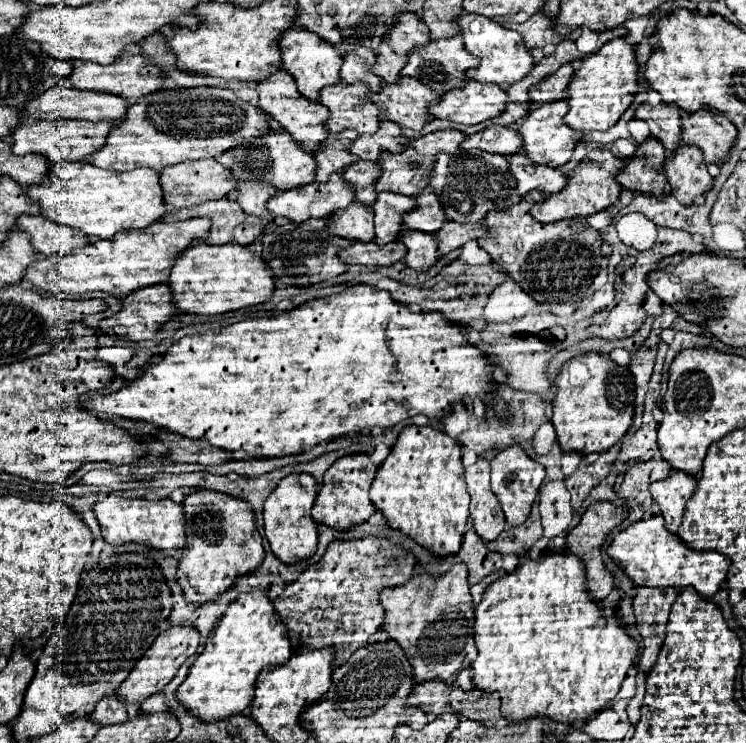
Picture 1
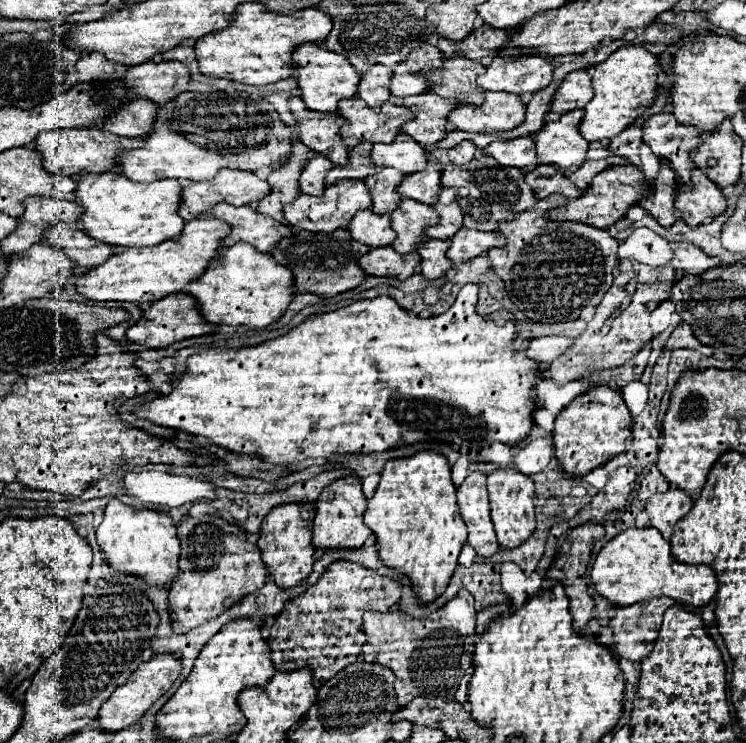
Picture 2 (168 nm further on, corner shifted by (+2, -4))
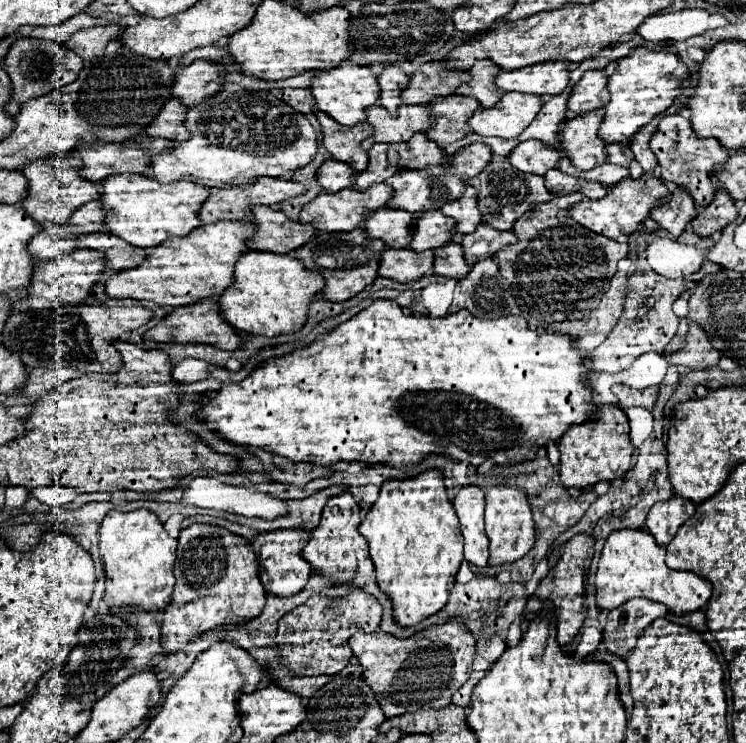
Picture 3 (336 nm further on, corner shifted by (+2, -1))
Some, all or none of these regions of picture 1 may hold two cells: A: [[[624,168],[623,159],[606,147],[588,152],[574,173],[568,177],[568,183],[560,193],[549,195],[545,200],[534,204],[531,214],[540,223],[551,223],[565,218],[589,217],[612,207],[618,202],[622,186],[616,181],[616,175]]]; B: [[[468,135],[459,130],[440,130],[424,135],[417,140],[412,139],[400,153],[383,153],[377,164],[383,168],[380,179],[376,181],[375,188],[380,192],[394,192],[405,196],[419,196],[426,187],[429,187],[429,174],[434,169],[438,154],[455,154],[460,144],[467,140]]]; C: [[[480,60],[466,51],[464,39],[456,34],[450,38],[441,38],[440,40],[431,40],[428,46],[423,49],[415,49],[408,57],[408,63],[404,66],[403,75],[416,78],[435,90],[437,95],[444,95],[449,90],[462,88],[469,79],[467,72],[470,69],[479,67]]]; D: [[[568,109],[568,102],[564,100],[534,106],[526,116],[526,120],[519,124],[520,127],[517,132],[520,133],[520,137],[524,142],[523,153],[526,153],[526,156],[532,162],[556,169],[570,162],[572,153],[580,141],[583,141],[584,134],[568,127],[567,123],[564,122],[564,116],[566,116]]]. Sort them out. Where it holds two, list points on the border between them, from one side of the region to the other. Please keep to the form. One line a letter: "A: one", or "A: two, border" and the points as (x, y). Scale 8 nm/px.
A: one
B: one
C: one
D: one

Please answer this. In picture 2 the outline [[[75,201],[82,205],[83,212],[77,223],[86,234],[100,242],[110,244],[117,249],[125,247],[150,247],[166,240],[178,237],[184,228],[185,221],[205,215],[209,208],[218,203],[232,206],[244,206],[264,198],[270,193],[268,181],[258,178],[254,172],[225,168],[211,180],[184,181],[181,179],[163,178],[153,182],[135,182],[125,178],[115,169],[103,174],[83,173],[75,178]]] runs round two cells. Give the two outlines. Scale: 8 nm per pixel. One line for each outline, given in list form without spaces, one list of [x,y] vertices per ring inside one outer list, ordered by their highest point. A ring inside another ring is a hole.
[[[225,168],[211,180],[205,181],[184,181],[181,189],[181,201],[177,210],[179,216],[185,221],[193,220],[205,215],[209,208],[218,203],[227,203],[232,206],[244,206],[264,198],[270,193],[268,181],[258,178],[254,172],[247,172],[238,169]]]
[[[115,169],[103,174],[83,173],[75,178],[75,201],[82,205],[83,212],[77,223],[86,234],[117,249],[125,247],[150,247],[178,237],[184,228],[185,220],[177,210],[181,201],[184,180],[163,178],[153,182],[135,182],[125,178]]]

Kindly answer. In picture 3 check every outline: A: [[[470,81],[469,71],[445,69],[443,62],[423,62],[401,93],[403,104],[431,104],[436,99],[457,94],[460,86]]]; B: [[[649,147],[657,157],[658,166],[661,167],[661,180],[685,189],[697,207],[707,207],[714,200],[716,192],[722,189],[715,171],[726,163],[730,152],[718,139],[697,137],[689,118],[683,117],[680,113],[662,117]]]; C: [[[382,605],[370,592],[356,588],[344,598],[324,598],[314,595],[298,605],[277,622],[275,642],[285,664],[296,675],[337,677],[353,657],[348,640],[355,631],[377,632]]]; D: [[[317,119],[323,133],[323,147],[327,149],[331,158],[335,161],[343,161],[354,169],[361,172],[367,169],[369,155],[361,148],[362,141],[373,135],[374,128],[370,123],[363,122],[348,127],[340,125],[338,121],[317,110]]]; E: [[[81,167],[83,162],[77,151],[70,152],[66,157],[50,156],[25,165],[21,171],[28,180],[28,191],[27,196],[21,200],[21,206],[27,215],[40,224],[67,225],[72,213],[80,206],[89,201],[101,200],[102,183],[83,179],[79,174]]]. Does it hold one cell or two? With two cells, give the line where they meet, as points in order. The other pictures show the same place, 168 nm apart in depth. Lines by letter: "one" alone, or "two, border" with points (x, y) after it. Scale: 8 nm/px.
A: one
B: one
C: one
D: one
E: one

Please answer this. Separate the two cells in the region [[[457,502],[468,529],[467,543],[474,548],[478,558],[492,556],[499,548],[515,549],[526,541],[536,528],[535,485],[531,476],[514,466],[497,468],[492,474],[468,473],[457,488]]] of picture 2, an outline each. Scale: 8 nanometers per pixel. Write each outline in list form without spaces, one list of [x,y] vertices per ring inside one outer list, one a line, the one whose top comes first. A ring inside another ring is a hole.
[[[514,466],[497,468],[487,476],[487,490],[491,521],[494,525],[495,537],[498,545],[503,549],[515,549],[526,541],[536,528],[535,521],[535,485],[531,476],[523,474]]]
[[[479,471],[468,473],[457,488],[457,502],[468,529],[467,543],[474,548],[478,558],[492,556],[501,546],[491,521],[487,475]]]

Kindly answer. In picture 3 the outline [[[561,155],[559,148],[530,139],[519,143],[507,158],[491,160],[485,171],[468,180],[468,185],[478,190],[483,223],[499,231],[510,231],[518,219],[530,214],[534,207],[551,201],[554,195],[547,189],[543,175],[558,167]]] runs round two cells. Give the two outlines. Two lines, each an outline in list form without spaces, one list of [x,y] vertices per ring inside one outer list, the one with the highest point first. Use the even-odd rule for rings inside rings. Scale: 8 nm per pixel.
[[[530,139],[519,143],[507,158],[515,169],[522,171],[522,174],[543,176],[550,169],[558,167],[561,155],[559,148]]]
[[[508,158],[491,160],[485,171],[468,180],[468,185],[478,190],[478,207],[483,215],[483,223],[499,231],[513,230],[518,219],[530,214],[540,203],[547,203],[553,198],[543,176],[522,174],[515,169]]]

